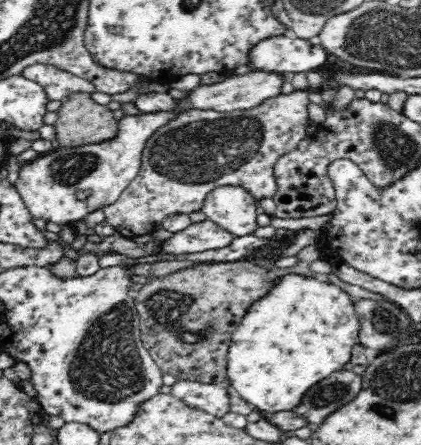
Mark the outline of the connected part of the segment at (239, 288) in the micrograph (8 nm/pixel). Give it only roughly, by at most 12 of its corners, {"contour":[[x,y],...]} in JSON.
{"contour":[[200,263],[133,293],[142,344],[180,381],[225,384],[231,334],[275,278]]}

